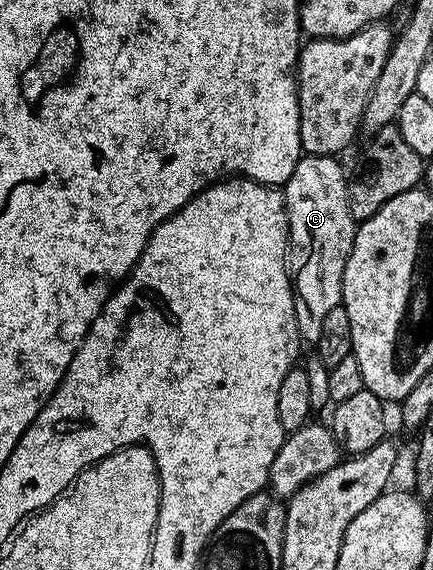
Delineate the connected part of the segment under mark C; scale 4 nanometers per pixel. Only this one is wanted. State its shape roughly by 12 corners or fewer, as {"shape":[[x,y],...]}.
{"shape":[[333,155],[284,184],[298,334],[342,302],[356,220]]}

